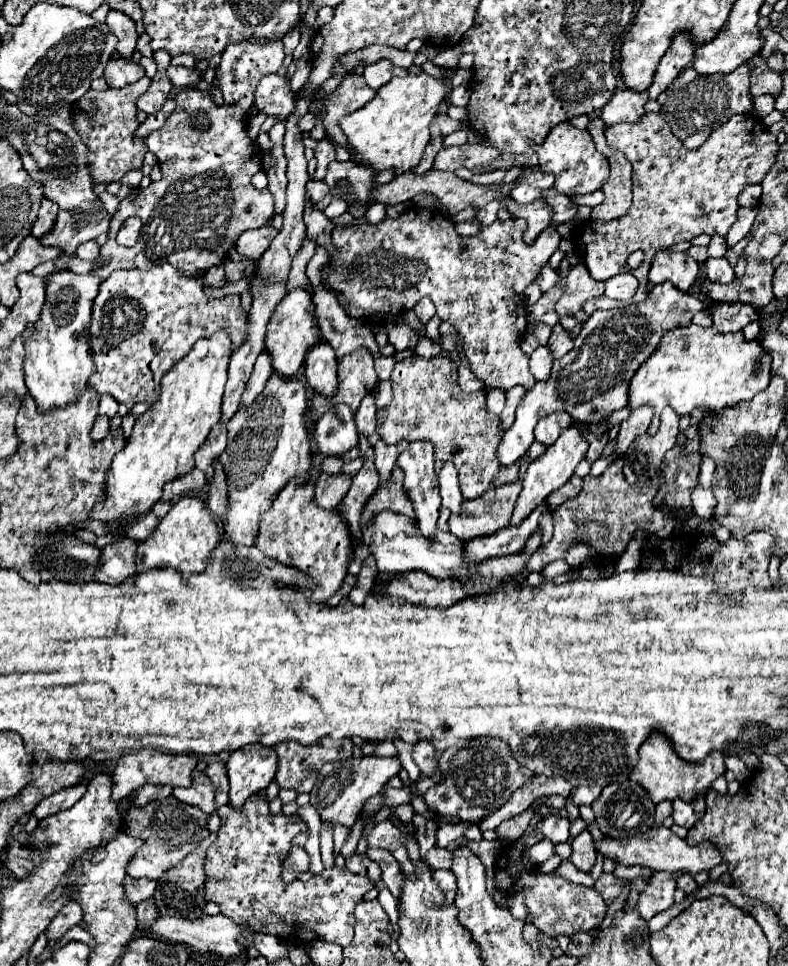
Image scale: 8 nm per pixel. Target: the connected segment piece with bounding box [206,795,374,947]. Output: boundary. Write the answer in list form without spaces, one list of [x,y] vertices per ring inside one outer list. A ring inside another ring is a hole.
[[[262,795],[248,797],[242,809],[222,805],[216,813],[222,819],[222,827],[206,851],[206,901],[218,903],[222,913],[238,919],[238,923],[250,923],[252,931],[278,935],[290,945],[324,939],[346,947],[352,941],[354,907],[374,887],[370,879],[332,867],[314,875],[308,883],[294,881],[284,885],[280,865],[296,835],[296,825],[304,825],[300,815],[272,815]]]

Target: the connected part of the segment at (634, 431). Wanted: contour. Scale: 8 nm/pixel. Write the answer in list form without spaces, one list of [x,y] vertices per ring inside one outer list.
[[[642,405],[642,407],[638,407],[634,413],[630,413],[630,417],[628,417],[626,421],[622,421],[620,431],[618,431],[618,439],[616,439],[616,449],[614,449],[616,455],[614,455],[614,459],[620,457],[620,455],[624,455],[626,449],[630,447],[630,443],[632,443],[638,435],[646,433],[652,415],[654,415],[652,407]]]

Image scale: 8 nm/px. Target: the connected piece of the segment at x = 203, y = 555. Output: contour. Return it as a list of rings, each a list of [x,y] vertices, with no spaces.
[[[184,495],[172,505],[168,515],[158,523],[154,533],[138,545],[138,571],[150,569],[178,569],[184,577],[204,571],[210,551],[220,543],[220,533],[214,517],[206,511],[206,503],[196,495]]]

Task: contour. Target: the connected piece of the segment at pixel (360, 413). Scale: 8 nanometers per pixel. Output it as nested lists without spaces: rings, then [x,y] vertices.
[[[366,395],[358,407],[358,411],[354,413],[354,421],[356,421],[356,429],[360,435],[370,435],[376,429],[376,403],[374,403],[374,395]]]

